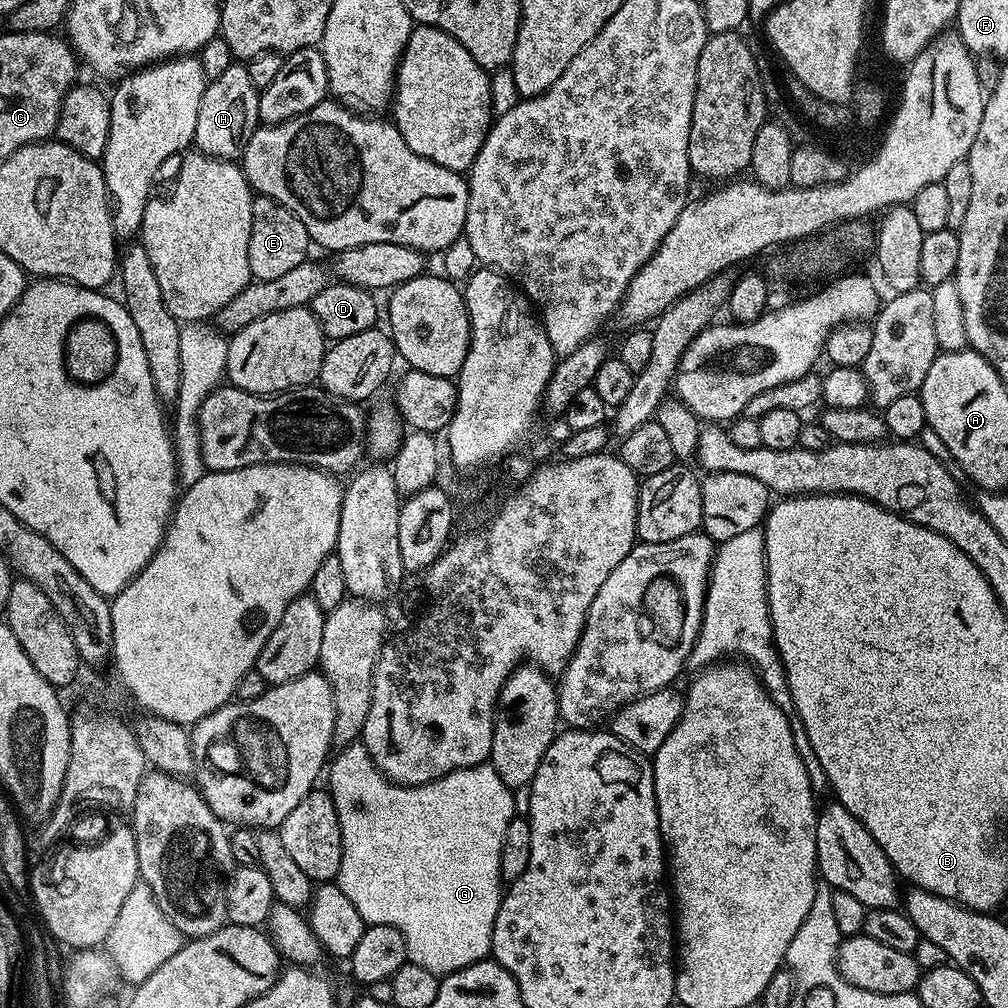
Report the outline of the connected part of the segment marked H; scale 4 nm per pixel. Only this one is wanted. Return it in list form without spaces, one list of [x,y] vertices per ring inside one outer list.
[[[234,62],[219,78],[207,81],[202,94],[202,106],[198,106],[198,126],[194,126],[195,151],[204,152],[207,156],[213,156],[219,160],[239,161],[244,155],[246,142],[260,124],[259,101],[260,89],[254,86],[254,82],[250,82],[250,74],[243,63]]]

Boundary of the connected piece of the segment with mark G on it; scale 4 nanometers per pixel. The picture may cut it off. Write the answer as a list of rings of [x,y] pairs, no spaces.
[[[362,742],[345,744],[331,757],[326,768],[326,791],[334,802],[334,810],[338,814],[338,826],[342,838],[342,862],[340,863],[340,875],[338,883],[342,894],[354,902],[354,910],[362,914],[365,925],[381,924],[382,926],[394,926],[402,934],[406,942],[408,960],[418,966],[430,970],[430,974],[441,978],[451,972],[462,970],[479,960],[489,959],[492,950],[492,935],[494,934],[494,918],[498,918],[500,909],[500,897],[502,895],[502,881],[500,878],[500,859],[502,858],[502,838],[506,838],[506,826],[517,815],[516,800],[513,789],[498,778],[491,763],[485,762],[473,768],[454,770],[434,782],[426,782],[418,786],[407,788],[405,784],[395,784],[393,780],[386,779],[378,770],[378,766],[370,758],[366,746]]]

